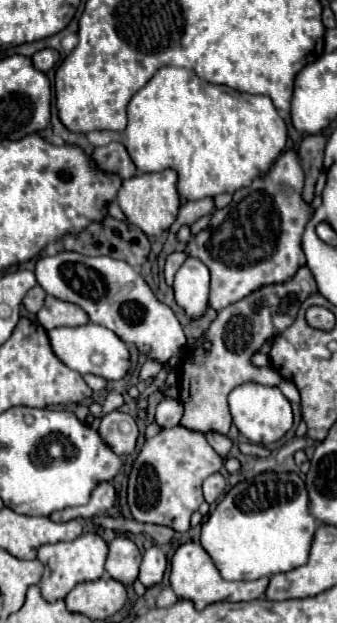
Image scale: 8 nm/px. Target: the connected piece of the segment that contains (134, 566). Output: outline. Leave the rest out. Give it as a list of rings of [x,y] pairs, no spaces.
[[[115,537],[109,543],[109,555],[105,561],[105,571],[121,581],[121,583],[133,583],[139,575],[141,565],[141,551],[137,545],[127,537]]]

